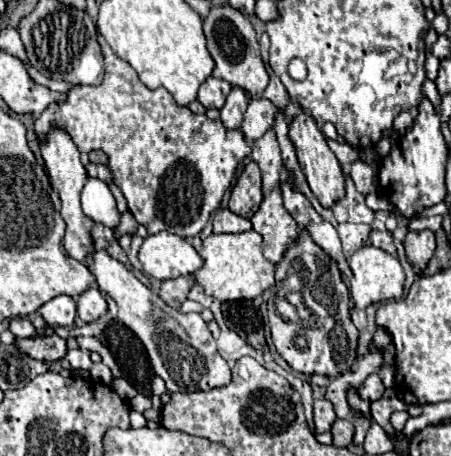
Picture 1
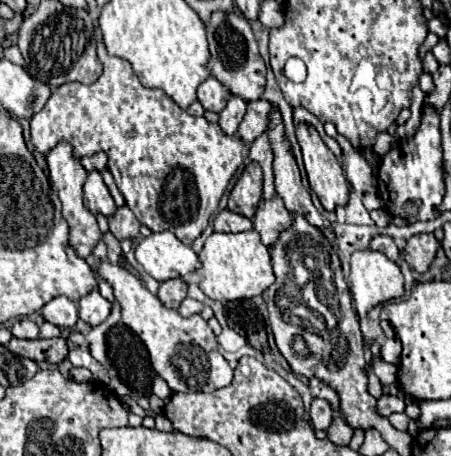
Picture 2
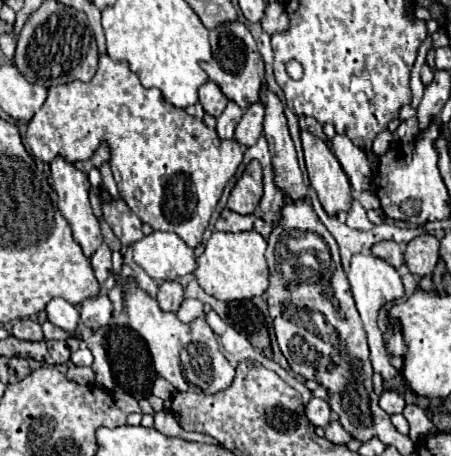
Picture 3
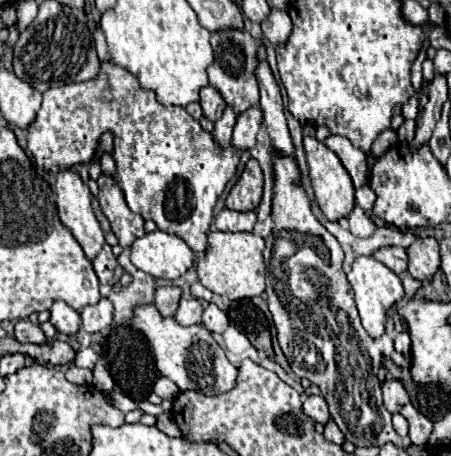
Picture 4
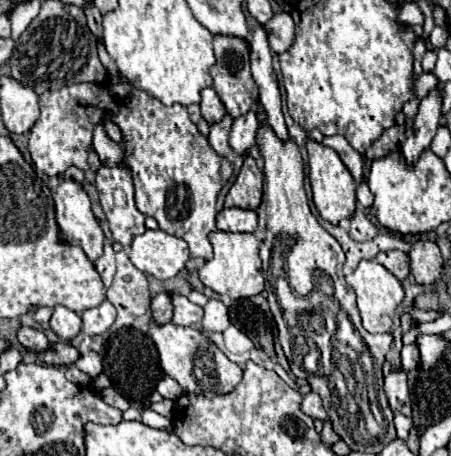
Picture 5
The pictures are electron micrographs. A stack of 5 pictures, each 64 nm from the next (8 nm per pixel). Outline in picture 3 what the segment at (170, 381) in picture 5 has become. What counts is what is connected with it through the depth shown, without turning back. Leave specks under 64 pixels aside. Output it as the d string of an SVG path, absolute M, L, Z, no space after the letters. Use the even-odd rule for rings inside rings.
M156 378L154 388L152 388L152 394L154 394L154 396L158 396L158 398L162 398L162 400L170 400L170 398L174 396L174 392L176 392L176 388L174 388L168 380Z

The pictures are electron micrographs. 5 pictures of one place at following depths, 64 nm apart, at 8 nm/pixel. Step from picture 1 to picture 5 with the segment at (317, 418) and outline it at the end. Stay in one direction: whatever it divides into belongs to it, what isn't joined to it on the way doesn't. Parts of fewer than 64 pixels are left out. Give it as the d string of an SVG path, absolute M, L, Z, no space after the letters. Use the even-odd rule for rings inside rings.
M308 392L302 400L302 412L312 416L312 418L318 418L318 420L326 420L326 410L322 406L322 398L316 394L316 392Z

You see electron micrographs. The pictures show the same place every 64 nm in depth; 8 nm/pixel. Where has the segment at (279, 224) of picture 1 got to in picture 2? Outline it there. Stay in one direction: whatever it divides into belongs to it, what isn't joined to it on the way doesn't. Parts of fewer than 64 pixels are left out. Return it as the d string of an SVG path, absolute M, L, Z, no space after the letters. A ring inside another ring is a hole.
M276 196L274 200L262 202L254 216L254 228L266 246L272 246L278 240L278 234L286 230L290 224L292 224L292 216L284 208L284 202L280 200L280 196Z

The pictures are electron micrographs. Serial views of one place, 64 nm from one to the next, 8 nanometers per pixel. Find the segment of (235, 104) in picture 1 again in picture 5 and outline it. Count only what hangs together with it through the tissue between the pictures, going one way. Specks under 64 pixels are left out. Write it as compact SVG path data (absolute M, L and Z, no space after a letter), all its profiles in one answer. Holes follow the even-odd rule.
M226 114L218 124L210 126L210 134L208 134L208 144L214 148L216 154L226 156L230 146L228 146L228 134L230 134L230 126L232 126L232 118Z

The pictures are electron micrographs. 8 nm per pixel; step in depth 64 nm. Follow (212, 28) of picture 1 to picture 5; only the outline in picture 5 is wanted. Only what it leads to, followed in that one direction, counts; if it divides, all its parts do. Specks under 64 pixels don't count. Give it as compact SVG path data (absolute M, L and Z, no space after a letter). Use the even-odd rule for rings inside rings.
M214 36L214 54L216 54L216 66L212 66L210 74L214 78L214 90L218 92L220 100L226 106L226 112L232 118L238 118L254 108L256 104L256 84L250 74L250 56L248 56L248 42L234 38L234 36Z

